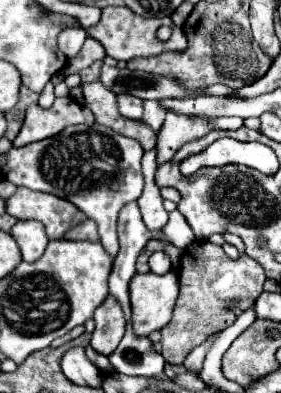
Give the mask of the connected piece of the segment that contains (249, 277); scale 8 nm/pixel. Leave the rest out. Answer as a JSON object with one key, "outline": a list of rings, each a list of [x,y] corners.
{"outline":[[[207,240],[193,242],[181,260],[179,272],[179,300],[173,312],[173,320],[161,330],[163,338],[163,358],[171,364],[183,364],[185,356],[201,344],[211,332],[225,330],[231,326],[241,312],[245,312],[257,296],[263,292],[265,284],[263,268],[251,260],[249,256],[241,254],[237,260],[231,260],[221,246],[215,246]]]}

